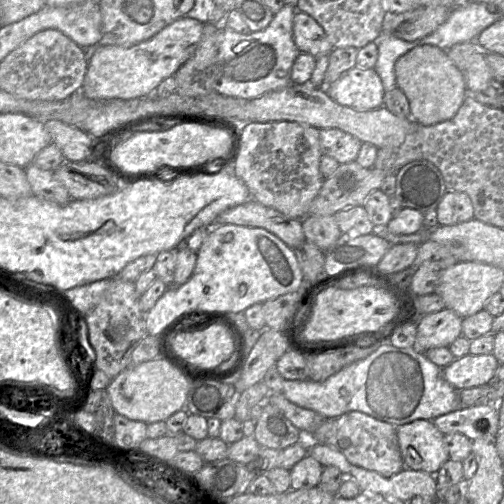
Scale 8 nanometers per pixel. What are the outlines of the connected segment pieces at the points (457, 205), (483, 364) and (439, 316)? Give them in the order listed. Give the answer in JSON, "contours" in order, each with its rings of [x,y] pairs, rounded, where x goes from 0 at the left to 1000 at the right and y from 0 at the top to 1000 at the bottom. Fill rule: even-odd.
{"contours":[[[[885,379],[867,413],[871,446],[901,446],[940,433],[940,413],[923,381]]],[[[927,702],[877,730],[881,752],[903,772],[917,774],[974,760],[992,722],[974,702]]],[[[889,611],[829,629],[825,690],[845,698],[855,690],[889,688],[917,665],[917,633]]]]}

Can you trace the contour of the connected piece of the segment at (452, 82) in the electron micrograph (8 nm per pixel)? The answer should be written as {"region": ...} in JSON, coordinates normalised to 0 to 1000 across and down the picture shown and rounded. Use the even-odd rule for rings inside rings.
{"region":[[[831,89],[798,109],[784,125],[786,169],[804,185],[815,234],[849,250],[903,230],[929,177],[919,145],[889,113],[885,99],[867,91]]]}

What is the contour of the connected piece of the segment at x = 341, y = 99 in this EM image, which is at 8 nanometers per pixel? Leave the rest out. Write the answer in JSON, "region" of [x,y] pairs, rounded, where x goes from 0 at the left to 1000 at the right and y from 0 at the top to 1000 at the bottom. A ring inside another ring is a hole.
{"region":[[[702,131],[645,177],[671,206],[710,220],[748,216],[762,206],[762,175],[742,135]]]}

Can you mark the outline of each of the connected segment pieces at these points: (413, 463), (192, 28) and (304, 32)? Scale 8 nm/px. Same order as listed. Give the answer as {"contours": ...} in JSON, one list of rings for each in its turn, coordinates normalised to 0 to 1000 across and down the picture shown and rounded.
{"contours":[[[[829,831],[786,847],[806,929],[865,942],[891,911],[881,861],[855,833]]],[[[363,32],[325,54],[302,75],[260,93],[194,89],[177,111],[175,137],[161,173],[163,185],[188,198],[258,198],[304,188],[308,177],[385,107],[405,46]]],[[[587,22],[581,34],[581,77],[595,105],[637,111],[663,97],[631,44],[597,22]]]]}

